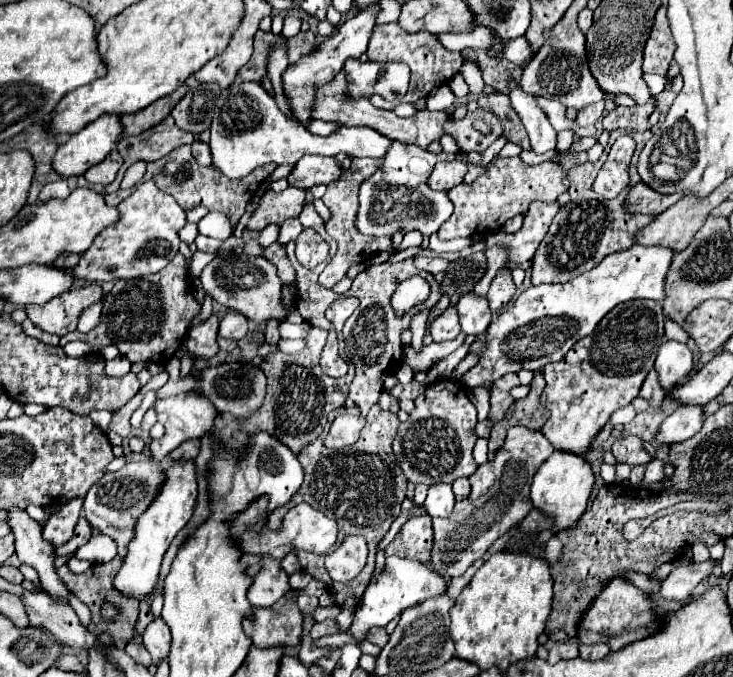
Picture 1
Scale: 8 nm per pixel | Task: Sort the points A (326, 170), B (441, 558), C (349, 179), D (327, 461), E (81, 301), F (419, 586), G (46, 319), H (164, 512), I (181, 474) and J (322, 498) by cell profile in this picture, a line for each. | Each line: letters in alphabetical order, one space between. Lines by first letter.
A
B
C
D J
E G
F
H I

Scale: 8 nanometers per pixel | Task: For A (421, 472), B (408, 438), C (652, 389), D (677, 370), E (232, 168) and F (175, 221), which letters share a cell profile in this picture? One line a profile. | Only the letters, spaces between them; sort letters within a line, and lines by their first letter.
A B
C
D
E
F

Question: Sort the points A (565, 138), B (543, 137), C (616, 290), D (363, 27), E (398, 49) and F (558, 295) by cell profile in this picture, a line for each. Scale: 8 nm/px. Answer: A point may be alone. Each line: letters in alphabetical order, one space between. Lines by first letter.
A
B
C F
D
E

